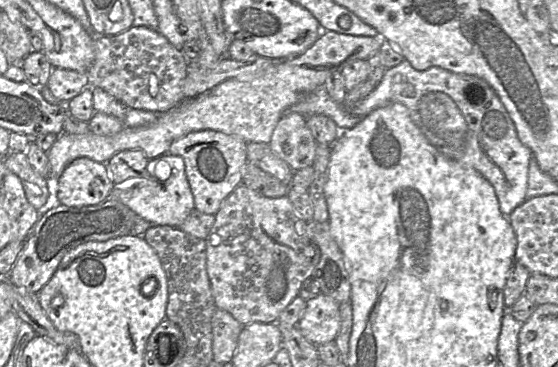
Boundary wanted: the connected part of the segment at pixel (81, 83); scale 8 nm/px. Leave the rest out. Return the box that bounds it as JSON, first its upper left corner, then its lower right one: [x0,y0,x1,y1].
[47,68,90,103]

